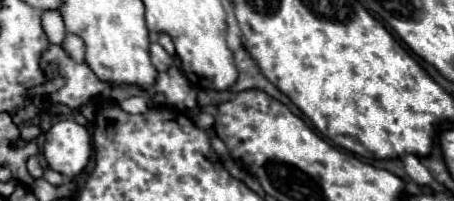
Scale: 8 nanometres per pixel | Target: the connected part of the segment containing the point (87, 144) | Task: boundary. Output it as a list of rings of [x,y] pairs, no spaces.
[[[59,121],[45,135],[43,153],[51,169],[73,179],[87,167],[91,159],[91,135],[75,121]]]

